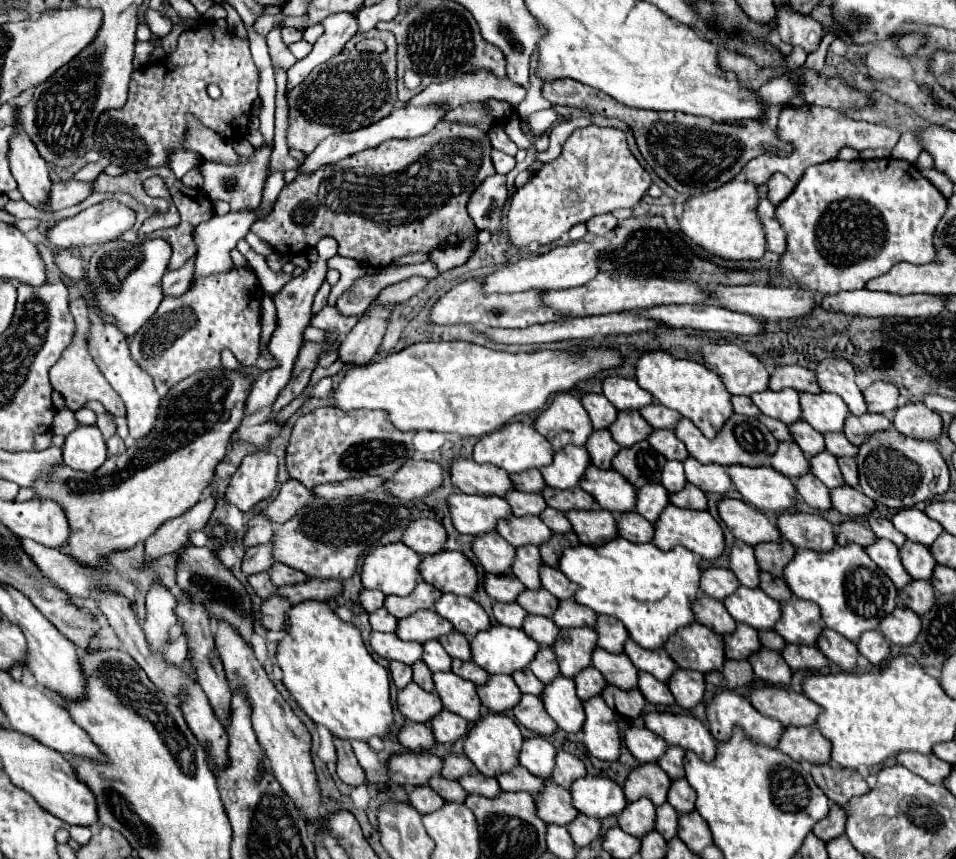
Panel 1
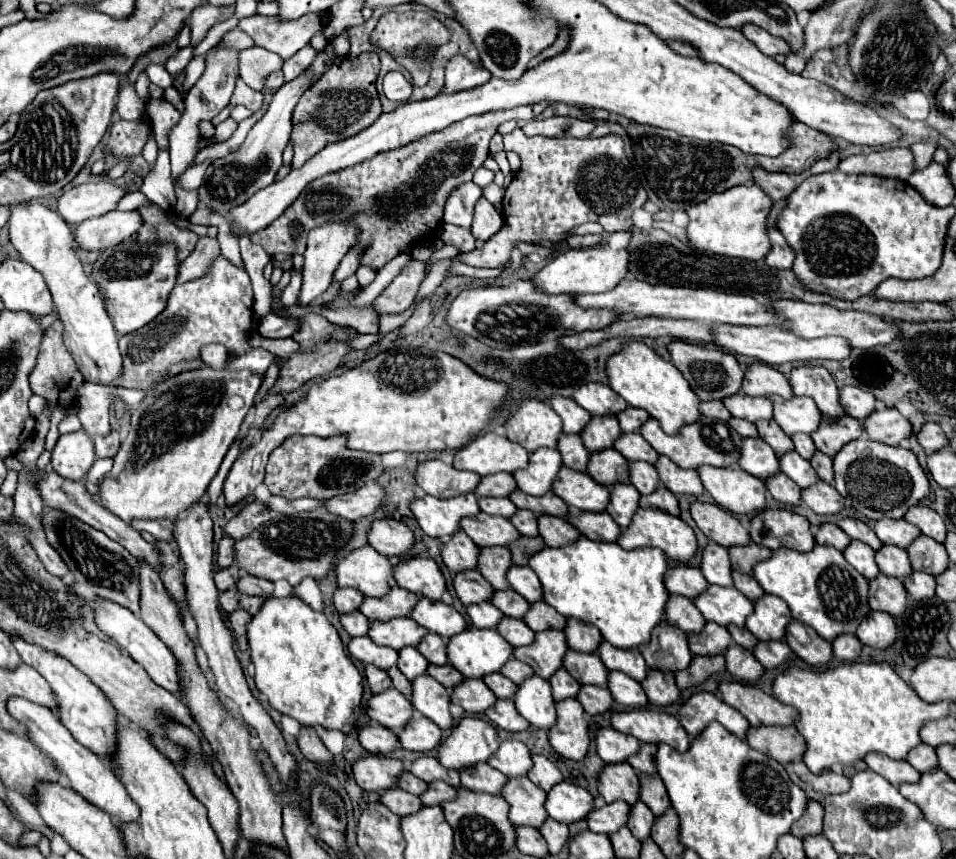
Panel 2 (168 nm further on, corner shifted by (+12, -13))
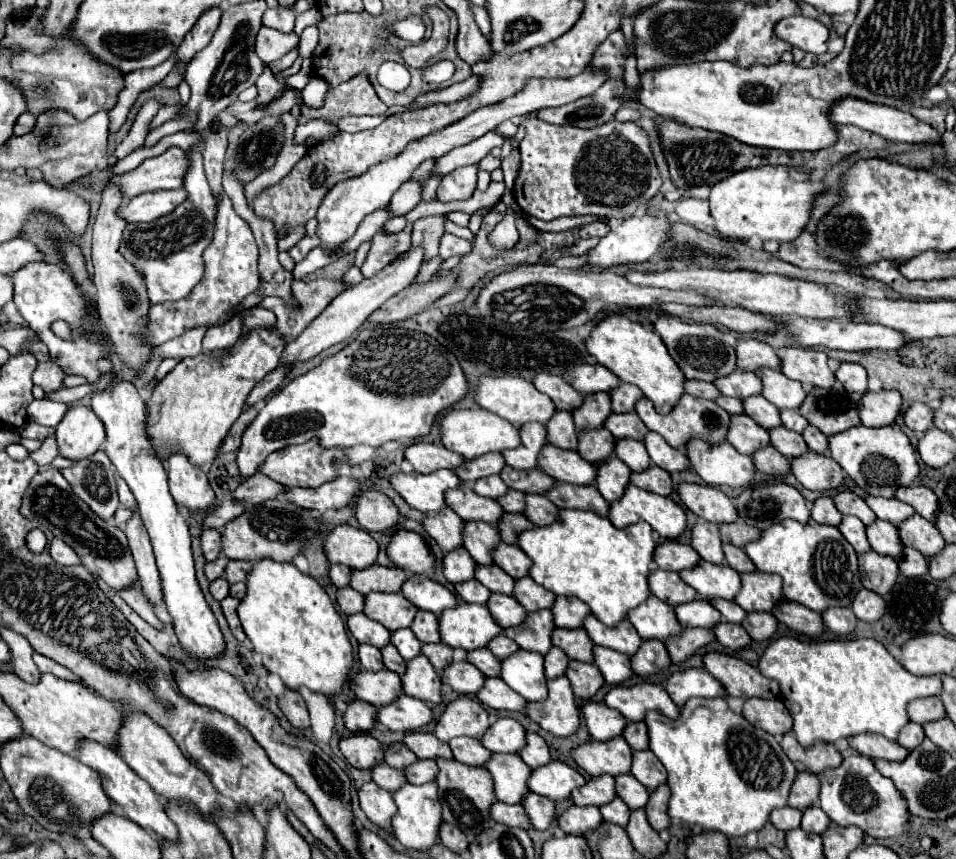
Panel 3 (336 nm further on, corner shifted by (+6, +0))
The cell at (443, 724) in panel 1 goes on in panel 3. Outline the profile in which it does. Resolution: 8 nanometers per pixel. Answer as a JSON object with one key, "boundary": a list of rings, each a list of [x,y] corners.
{"boundary":[[[403,694],[395,704],[381,706],[377,710],[377,722],[393,732],[407,734],[407,732],[417,732],[423,726],[431,724],[433,712],[423,700]]]}

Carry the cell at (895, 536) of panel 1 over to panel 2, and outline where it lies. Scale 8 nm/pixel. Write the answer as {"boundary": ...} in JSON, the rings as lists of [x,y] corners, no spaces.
{"boundary":[[[839,519],[837,525],[851,537],[851,539],[859,539],[863,543],[867,543],[869,547],[873,547],[875,551],[883,545],[879,541],[879,537],[873,533],[873,529],[869,525],[865,525],[863,521],[857,521],[857,519]]]}

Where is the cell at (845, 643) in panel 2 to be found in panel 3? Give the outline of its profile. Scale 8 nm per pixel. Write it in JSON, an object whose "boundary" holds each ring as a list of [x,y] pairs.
{"boundary":[[[829,608],[821,614],[821,618],[835,636],[849,636],[855,632],[857,616],[849,608]]]}

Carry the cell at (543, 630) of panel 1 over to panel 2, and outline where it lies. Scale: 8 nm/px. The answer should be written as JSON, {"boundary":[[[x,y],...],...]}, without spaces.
{"boundary":[[[503,617],[501,625],[497,625],[497,631],[513,647],[529,645],[529,643],[533,643],[533,637],[535,637],[535,633],[521,619],[513,619],[513,617]]]}

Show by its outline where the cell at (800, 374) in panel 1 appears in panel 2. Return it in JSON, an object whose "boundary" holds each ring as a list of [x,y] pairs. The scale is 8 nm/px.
{"boundary":[[[751,363],[747,369],[745,369],[745,381],[743,381],[743,387],[741,391],[745,395],[781,395],[785,399],[791,399],[793,397],[793,391],[789,387],[789,381],[785,379],[783,373],[779,373],[777,369],[773,369],[771,365],[765,365],[765,363]]]}

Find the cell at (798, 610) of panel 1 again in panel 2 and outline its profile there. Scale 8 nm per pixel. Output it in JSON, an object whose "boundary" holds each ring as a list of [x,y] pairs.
{"boundary":[[[765,593],[757,601],[753,601],[753,613],[745,627],[759,639],[759,641],[781,641],[785,637],[785,627],[791,621],[791,611],[779,597]]]}

